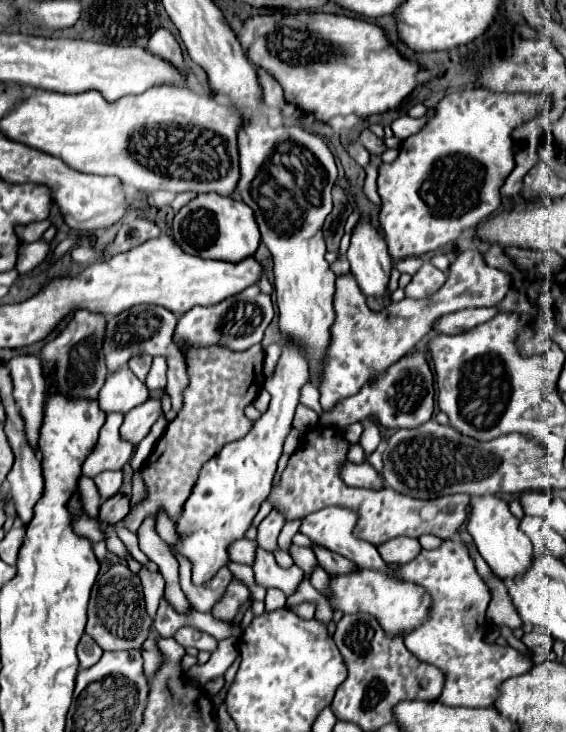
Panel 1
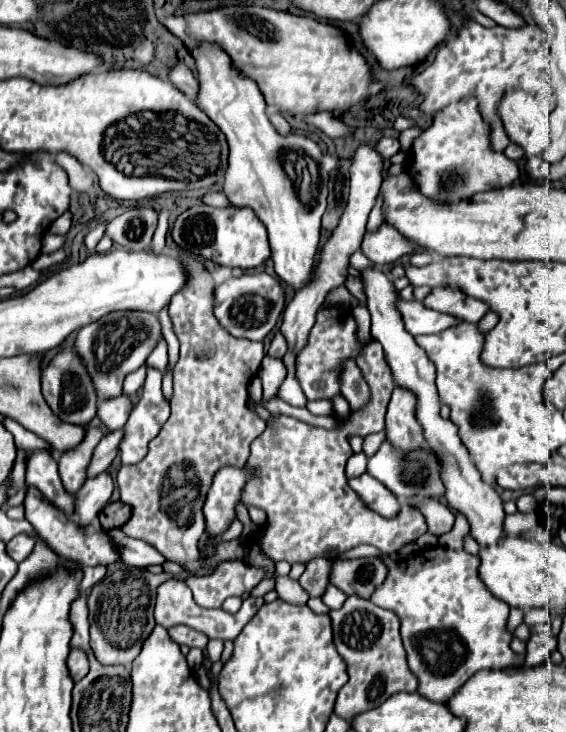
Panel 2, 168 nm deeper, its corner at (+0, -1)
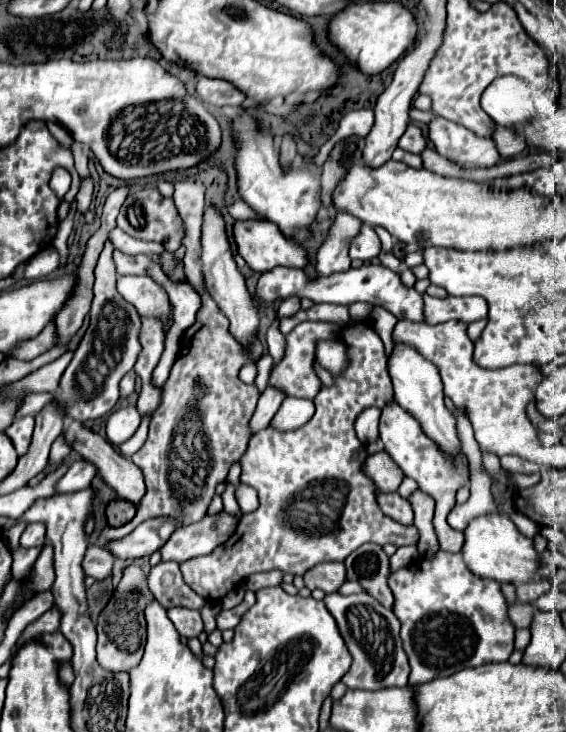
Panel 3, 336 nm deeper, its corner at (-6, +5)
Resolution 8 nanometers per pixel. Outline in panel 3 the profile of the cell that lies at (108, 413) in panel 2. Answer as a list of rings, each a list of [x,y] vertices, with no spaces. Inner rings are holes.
[[[134,406],[122,408],[118,412],[112,412],[106,422],[106,434],[112,444],[120,444],[134,436],[134,432],[140,426],[140,414]]]

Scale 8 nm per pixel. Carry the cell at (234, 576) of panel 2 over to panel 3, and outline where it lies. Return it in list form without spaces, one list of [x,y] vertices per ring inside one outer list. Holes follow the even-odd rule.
[[[350,322],[342,326],[340,340],[346,346],[346,368],[334,376],[332,386],[324,386],[314,396],[316,412],[302,428],[292,432],[278,432],[278,430],[260,430],[248,442],[246,454],[240,458],[242,464],[242,482],[250,484],[258,492],[260,506],[254,512],[242,514],[238,528],[230,542],[218,546],[208,556],[198,556],[194,560],[182,562],[180,570],[184,582],[202,598],[206,600],[222,600],[236,584],[246,580],[250,574],[256,572],[270,572],[282,570],[290,574],[302,576],[306,570],[314,568],[322,562],[344,562],[346,556],[356,550],[358,546],[372,542],[378,546],[394,544],[406,546],[418,542],[416,526],[402,526],[382,514],[373,481],[364,474],[362,466],[368,458],[366,446],[356,438],[352,422],[356,416],[368,408],[384,408],[394,400],[392,380],[388,374],[388,358],[384,354],[384,344],[370,322]]]

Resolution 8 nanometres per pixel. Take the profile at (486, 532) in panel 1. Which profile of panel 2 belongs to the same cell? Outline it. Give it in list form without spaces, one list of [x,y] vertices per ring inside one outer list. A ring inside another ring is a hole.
[[[376,266],[360,270],[362,274],[362,284],[364,284],[364,294],[366,294],[366,306],[372,316],[372,338],[378,340],[384,348],[386,362],[392,368],[394,382],[396,386],[408,388],[418,396],[418,410],[416,418],[424,428],[424,438],[432,452],[442,460],[442,480],[446,486],[446,502],[450,508],[462,512],[470,524],[470,536],[480,544],[480,546],[494,546],[494,542],[506,538],[504,532],[504,504],[496,490],[490,484],[484,484],[480,480],[480,472],[476,472],[476,466],[464,448],[464,444],[458,438],[458,428],[450,420],[440,418],[440,400],[438,392],[434,386],[434,364],[428,360],[426,352],[416,344],[414,336],[404,328],[404,320],[400,320],[400,314],[396,312],[396,294],[398,290],[394,288],[394,282]]]

